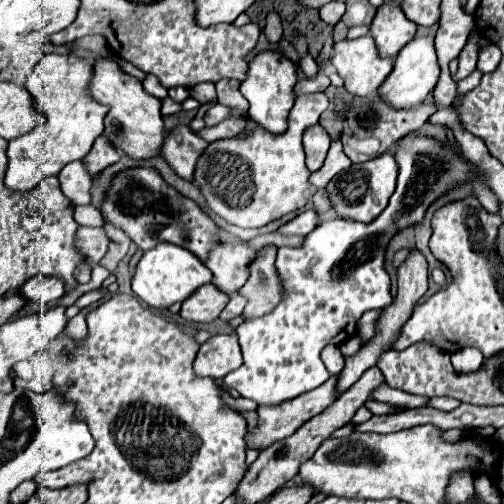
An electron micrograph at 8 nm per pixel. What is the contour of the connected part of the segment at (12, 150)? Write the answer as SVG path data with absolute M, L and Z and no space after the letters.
M47 54L47 56L43 56L39 60L39 64L35 66L35 70L31 72L31 76L27 78L27 90L31 92L37 108L45 114L45 120L37 122L37 126L31 132L27 132L25 136L19 136L19 138L9 142L9 148L7 148L9 166L7 166L7 174L5 174L5 186L11 190L29 192L45 176L59 174L59 170L63 166L67 166L69 162L81 160L91 150L97 136L101 136L101 132L103 132L103 118L109 112L109 108L99 104L89 92L89 82L93 76L93 62L83 60L83 58L75 58L75 62L67 62L69 56L71 54Z

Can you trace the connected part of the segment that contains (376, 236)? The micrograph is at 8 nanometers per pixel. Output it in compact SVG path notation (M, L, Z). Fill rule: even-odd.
M415 132L405 136L397 142L395 158L399 164L399 178L397 178L397 190L391 196L387 208L369 224L347 220L347 218L335 218L325 220L315 228L315 232L305 236L305 244L301 248L279 248L277 250L277 270L281 272L281 280L285 286L285 296L281 304L257 318L247 320L237 326L237 338L243 356L243 366L235 372L227 374L223 380L229 388L235 388L243 398L255 400L257 404L281 404L285 400L291 400L299 394L305 394L317 386L321 386L331 374L323 366L319 354L327 344L341 344L345 338L351 338L357 334L357 322L359 318L369 310L381 310L391 304L391 278L385 270L385 250L391 242L391 238L411 226L417 226L423 222L423 216L427 208L443 194L451 192L455 186L471 182L475 176L485 180L485 174L465 158L461 150L451 148L451 144L441 144L437 138Z

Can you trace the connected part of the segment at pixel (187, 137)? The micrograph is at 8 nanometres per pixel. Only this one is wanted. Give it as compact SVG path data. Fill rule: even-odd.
M179 126L167 136L167 142L163 144L163 158L177 176L193 182L195 164L207 146L209 144L197 134L193 134L189 126Z

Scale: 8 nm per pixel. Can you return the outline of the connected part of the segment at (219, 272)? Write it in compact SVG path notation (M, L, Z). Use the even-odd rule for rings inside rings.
M217 244L211 250L207 260L207 268L213 272L213 284L227 292L235 294L249 278L249 266L255 260L257 250L249 248L247 244Z

